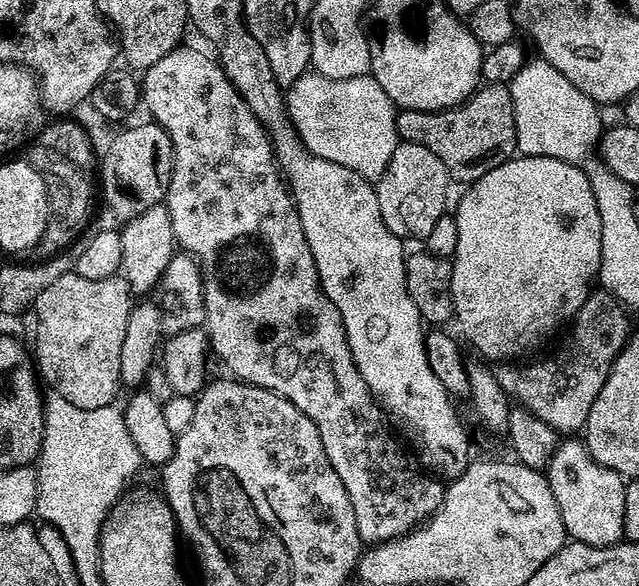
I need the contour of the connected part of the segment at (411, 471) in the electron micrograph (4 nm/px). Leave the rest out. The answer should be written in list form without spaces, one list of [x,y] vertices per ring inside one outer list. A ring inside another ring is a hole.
[[[178,46],[174,50],[170,50],[170,54],[166,54],[166,58],[158,58],[158,62],[154,62],[154,66],[143,69],[142,104],[145,109],[148,107],[148,112],[152,115],[149,117],[155,124],[162,126],[162,130],[166,130],[172,143],[172,173],[168,183],[166,207],[170,214],[170,226],[174,230],[176,244],[189,256],[193,256],[200,266],[200,273],[204,279],[204,301],[206,302],[204,323],[211,351],[214,353],[215,359],[217,356],[232,371],[229,373],[235,379],[271,392],[277,392],[279,396],[285,396],[287,400],[294,402],[294,406],[298,406],[298,410],[302,410],[302,414],[309,416],[314,422],[314,426],[318,426],[322,446],[326,449],[326,458],[330,458],[330,466],[334,466],[334,474],[338,474],[338,478],[342,478],[342,486],[346,486],[346,490],[350,494],[350,506],[354,506],[354,522],[358,522],[358,534],[365,545],[385,544],[387,540],[397,540],[399,536],[407,536],[442,506],[445,485],[435,475],[417,467],[413,457],[406,451],[405,445],[395,435],[392,437],[388,433],[389,421],[376,399],[372,397],[366,382],[362,380],[362,374],[358,374],[358,366],[354,366],[346,330],[342,326],[342,314],[338,314],[334,302],[330,302],[330,298],[326,298],[324,288],[320,285],[318,270],[314,266],[314,254],[310,254],[306,234],[302,234],[302,222],[298,218],[296,204],[292,200],[291,192],[288,191],[287,183],[282,179],[276,157],[272,155],[272,142],[268,139],[268,133],[258,122],[258,118],[254,118],[250,106],[246,106],[246,102],[240,97],[238,90],[234,90],[230,78],[226,78],[219,63],[207,51],[204,53],[199,52],[196,48],[184,47]]]

